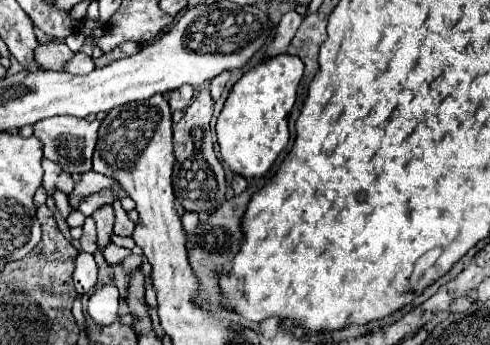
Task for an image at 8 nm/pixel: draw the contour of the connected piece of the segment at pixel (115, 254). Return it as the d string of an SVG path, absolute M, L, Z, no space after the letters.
M107 247L105 249L105 259L109 261L109 265L119 265L127 255L131 255L131 251L125 247Z

